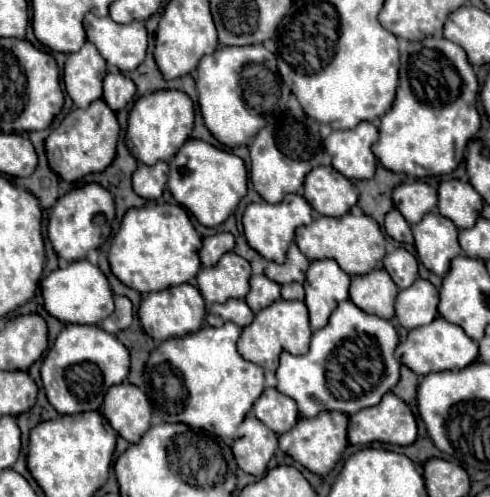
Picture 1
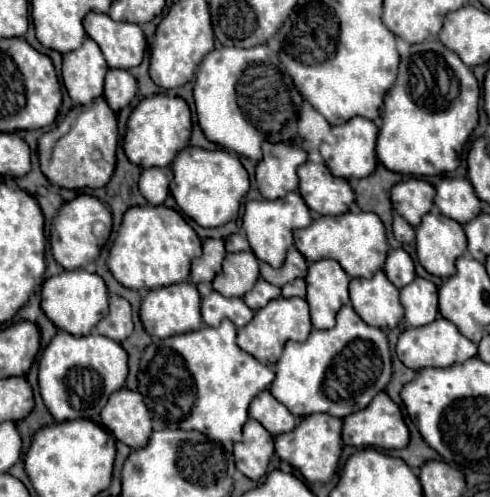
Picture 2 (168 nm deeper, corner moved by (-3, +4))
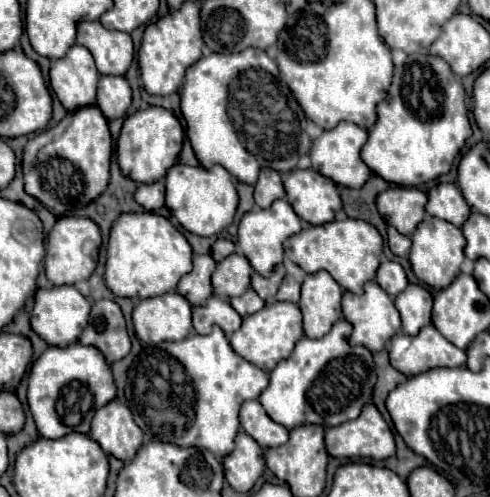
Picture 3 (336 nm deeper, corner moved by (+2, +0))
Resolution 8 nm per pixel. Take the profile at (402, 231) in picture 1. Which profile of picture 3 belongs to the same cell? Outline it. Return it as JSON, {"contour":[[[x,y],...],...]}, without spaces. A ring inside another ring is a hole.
{"contour":[[[390,226],[388,228],[388,246],[396,256],[408,256],[412,242],[410,242],[410,236],[404,236],[398,230],[394,230],[394,226]]]}

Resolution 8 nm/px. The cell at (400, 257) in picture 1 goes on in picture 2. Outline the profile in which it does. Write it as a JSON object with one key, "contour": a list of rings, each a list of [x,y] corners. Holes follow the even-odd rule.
{"contour":[[[403,248],[389,252],[383,272],[387,274],[387,278],[389,278],[397,288],[407,286],[407,284],[413,282],[413,278],[415,278],[413,260],[411,260],[411,256],[409,256]]]}

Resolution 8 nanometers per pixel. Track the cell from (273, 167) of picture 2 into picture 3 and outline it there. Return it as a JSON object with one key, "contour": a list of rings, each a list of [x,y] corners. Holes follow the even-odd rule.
{"contour":[[[272,168],[260,170],[258,182],[254,186],[254,200],[256,200],[256,204],[260,208],[266,208],[266,206],[272,206],[272,202],[278,200],[278,198],[286,198],[286,190],[282,186],[280,172],[272,170]]]}

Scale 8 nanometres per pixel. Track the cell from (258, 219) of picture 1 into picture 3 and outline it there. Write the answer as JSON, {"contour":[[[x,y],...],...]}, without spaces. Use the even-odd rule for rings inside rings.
{"contour":[[[276,200],[266,210],[256,208],[256,210],[250,210],[248,214],[244,214],[244,218],[238,224],[238,246],[240,246],[242,254],[250,260],[252,268],[256,272],[260,272],[262,276],[266,276],[274,270],[276,264],[282,262],[284,242],[290,236],[298,234],[298,230],[302,230],[302,220],[298,218],[298,214],[294,214],[294,208],[290,206],[290,202]]]}

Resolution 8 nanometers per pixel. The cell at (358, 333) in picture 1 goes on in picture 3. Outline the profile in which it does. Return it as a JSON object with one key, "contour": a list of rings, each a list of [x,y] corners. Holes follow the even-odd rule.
{"contour":[[[342,318],[324,338],[300,338],[290,358],[278,362],[278,366],[270,372],[268,388],[260,394],[260,402],[274,422],[288,430],[302,424],[324,422],[330,428],[360,416],[364,404],[372,398],[376,384],[376,374],[372,372],[376,370],[376,364],[374,354],[366,346],[348,344],[350,334],[352,324]]]}

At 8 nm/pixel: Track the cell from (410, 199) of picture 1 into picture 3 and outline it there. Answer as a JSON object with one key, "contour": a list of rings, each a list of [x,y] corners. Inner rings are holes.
{"contour":[[[390,186],[384,190],[378,200],[380,216],[394,226],[398,232],[410,236],[416,226],[424,218],[424,204],[426,194],[418,188],[404,188],[404,186]]]}

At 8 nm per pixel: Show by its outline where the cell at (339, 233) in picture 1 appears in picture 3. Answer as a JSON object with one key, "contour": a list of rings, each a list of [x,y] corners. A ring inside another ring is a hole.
{"contour":[[[346,218],[342,222],[328,222],[322,226],[308,226],[300,234],[292,236],[288,240],[292,260],[308,274],[314,274],[318,270],[330,272],[330,276],[346,290],[354,294],[362,294],[364,284],[374,280],[376,270],[380,266],[380,252],[382,252],[382,236],[380,232],[356,218]]]}

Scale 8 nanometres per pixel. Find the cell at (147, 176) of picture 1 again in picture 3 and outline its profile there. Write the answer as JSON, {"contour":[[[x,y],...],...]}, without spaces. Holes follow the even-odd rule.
{"contour":[[[158,180],[158,182],[152,182],[152,184],[140,184],[136,188],[134,198],[148,212],[162,208],[164,206],[164,182]]]}

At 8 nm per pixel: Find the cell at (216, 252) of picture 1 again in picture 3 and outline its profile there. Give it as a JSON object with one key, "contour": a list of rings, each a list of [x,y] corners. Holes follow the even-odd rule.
{"contour":[[[196,254],[194,256],[194,268],[192,272],[184,274],[178,282],[178,292],[188,298],[192,306],[204,304],[212,296],[212,284],[210,276],[216,268],[216,260],[212,254]]]}

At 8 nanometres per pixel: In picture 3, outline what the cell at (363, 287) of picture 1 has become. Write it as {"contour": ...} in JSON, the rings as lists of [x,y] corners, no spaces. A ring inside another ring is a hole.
{"contour":[[[374,280],[364,286],[364,294],[362,296],[356,296],[356,294],[346,290],[344,296],[342,296],[342,312],[344,312],[344,318],[354,326],[354,332],[350,336],[350,344],[352,346],[362,344],[362,346],[370,346],[370,350],[378,352],[378,350],[382,350],[386,346],[386,342],[394,334],[398,334],[402,330],[400,314],[398,314],[396,306],[394,306],[394,300]]]}

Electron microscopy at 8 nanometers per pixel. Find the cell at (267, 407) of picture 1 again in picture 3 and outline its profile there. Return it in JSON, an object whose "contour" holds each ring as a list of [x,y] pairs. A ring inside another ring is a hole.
{"contour":[[[248,400],[242,404],[240,424],[262,448],[276,448],[288,440],[288,430],[274,422],[258,400]]]}

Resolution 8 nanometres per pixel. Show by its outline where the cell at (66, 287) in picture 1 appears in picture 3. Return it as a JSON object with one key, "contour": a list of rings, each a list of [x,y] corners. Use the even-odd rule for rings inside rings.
{"contour":[[[52,286],[48,290],[38,290],[34,298],[34,310],[32,310],[32,330],[44,338],[50,346],[68,346],[74,344],[82,328],[88,324],[88,314],[90,314],[92,302],[82,296],[74,286]]]}

